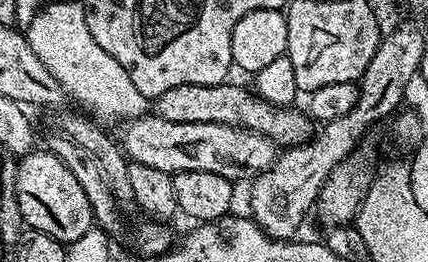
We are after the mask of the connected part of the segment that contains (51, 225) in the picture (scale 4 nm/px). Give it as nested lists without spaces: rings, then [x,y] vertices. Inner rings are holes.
[[[32,150],[18,161],[17,202],[23,223],[30,231],[49,234],[64,246],[81,238],[93,226],[89,198],[85,198],[81,182],[73,178],[73,170],[61,158],[46,150]]]

